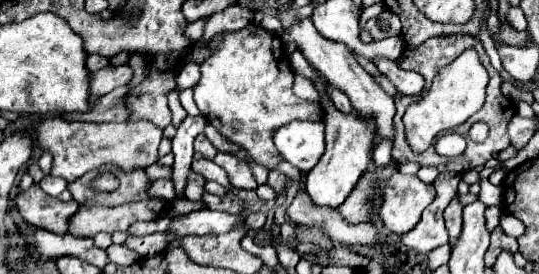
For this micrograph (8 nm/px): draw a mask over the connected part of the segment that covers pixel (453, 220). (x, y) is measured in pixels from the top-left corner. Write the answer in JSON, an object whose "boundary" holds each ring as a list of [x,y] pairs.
{"boundary":[[[455,196],[449,206],[445,208],[445,226],[449,230],[449,238],[451,238],[451,246],[455,244],[455,238],[461,234],[461,210],[463,210],[463,204],[459,202],[459,198]]]}

